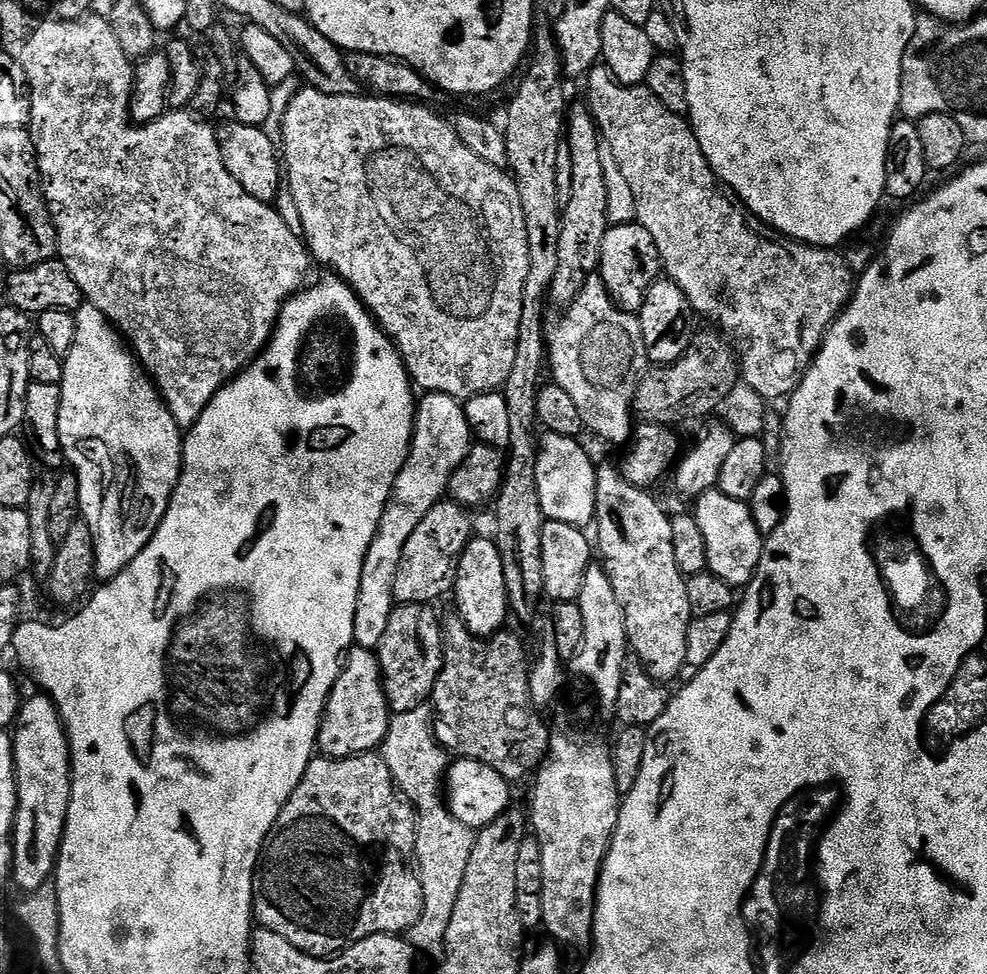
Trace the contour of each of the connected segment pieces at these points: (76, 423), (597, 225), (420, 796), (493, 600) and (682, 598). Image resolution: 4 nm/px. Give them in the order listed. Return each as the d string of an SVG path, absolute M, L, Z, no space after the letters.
M90 303L81 304L76 312L75 340L70 354L63 357L64 377L60 383L60 409L58 410L58 438L60 439L60 450L65 461L72 463L71 471L78 478L80 487L80 510L79 515L88 524L90 534L93 535L93 546L96 551L95 579L100 582L107 582L114 579L154 538L158 526L168 509L170 498L176 489L176 483L180 481L180 471L184 469L184 436L178 422L170 414L170 410L164 404L164 397L160 395L159 388L156 387L151 376L142 367L139 360L130 351L129 345L121 338L117 329L97 307Z
M573 103L566 112L566 146L572 163L572 189L562 204L558 234L558 270L550 289L551 303L566 310L600 267L602 238L609 230L606 178L602 166L602 133L587 103Z
M423 704L414 710L395 713L389 719L386 738L378 749L378 755L386 762L386 766L390 766L392 780L400 795L412 805L412 810L416 814L414 859L418 865L420 881L424 885L425 897L432 897L433 892L455 896L458 890L462 890L462 878L466 874L466 862L470 862L470 850L474 850L476 832L458 822L458 818L454 818L446 803L446 777L450 767L450 756L436 741L433 709L428 704Z
M477 535L468 545L460 559L458 578L454 589L456 608L470 634L481 638L496 635L510 620L510 605L506 590L506 574L502 574L502 554L498 554L495 539Z
M600 464L596 470L596 514L594 524L596 528L595 539L598 541L598 556L602 561L604 573L610 578L610 586L614 586L614 594L618 598L618 602L622 606L622 614L626 614L626 634L628 635L628 647L631 655L640 661L641 666L648 672L650 678L665 686L671 685L671 680L674 682L680 680L680 671L686 662L686 630L690 630L690 622L693 614L690 610L690 597L686 594L687 579L678 570L678 562L674 562L674 530L672 529L672 516L669 513L664 513L664 508L658 501L652 497L651 491L634 486L624 477L624 473L619 467L608 464Z

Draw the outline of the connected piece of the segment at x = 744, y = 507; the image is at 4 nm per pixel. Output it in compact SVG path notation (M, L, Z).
M713 490L698 497L694 508L698 527L702 529L702 538L706 538L707 571L722 578L722 582L732 585L733 589L743 589L758 570L766 539L765 533L760 532L754 522L751 507L743 500Z

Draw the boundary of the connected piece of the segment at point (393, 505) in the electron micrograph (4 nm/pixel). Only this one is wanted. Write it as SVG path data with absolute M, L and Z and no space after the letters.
M430 392L419 397L416 405L416 422L412 426L412 449L408 451L406 462L394 482L392 493L386 502L386 510L374 534L374 542L370 542L370 550L366 550L366 558L362 562L362 582L358 586L358 606L354 610L355 647L379 649L382 638L390 626L390 614L398 607L394 598L394 578L402 562L402 550L406 542L410 542L410 534L414 534L418 522L422 522L422 518L426 518L426 514L430 514L430 510L434 510L434 506L445 499L450 478L454 478L454 470L462 466L473 443L472 427L466 418L464 404L461 401L455 396L447 396L441 392Z

